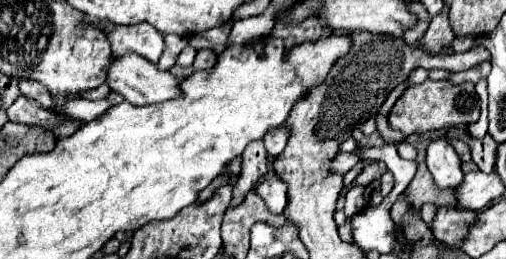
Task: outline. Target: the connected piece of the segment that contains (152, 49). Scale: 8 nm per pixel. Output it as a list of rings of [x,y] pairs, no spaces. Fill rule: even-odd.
[[[87,21],[87,23],[99,27],[107,35],[115,59],[123,57],[125,53],[137,53],[147,61],[157,63],[161,57],[163,35],[157,33],[157,29],[153,29],[153,25],[149,23],[137,23],[129,27],[113,25],[105,21]]]

